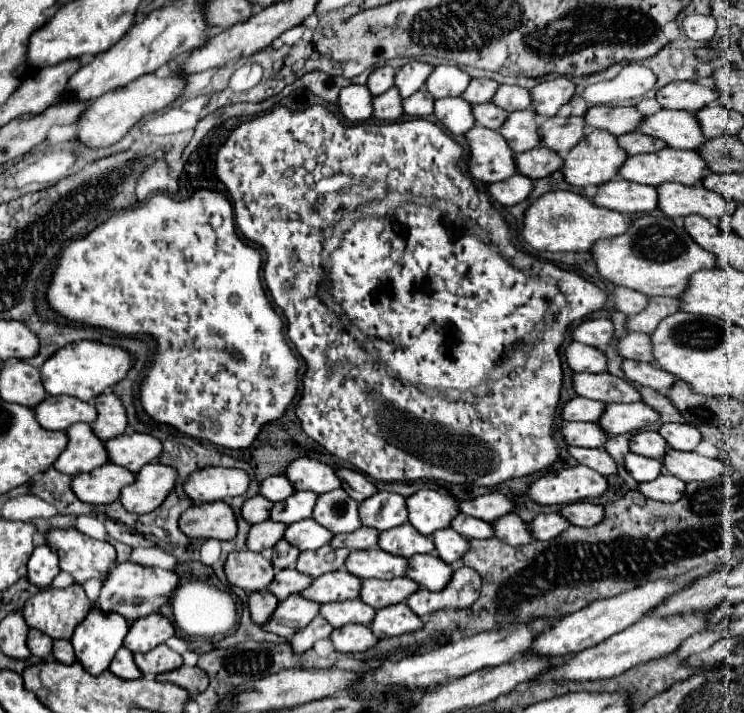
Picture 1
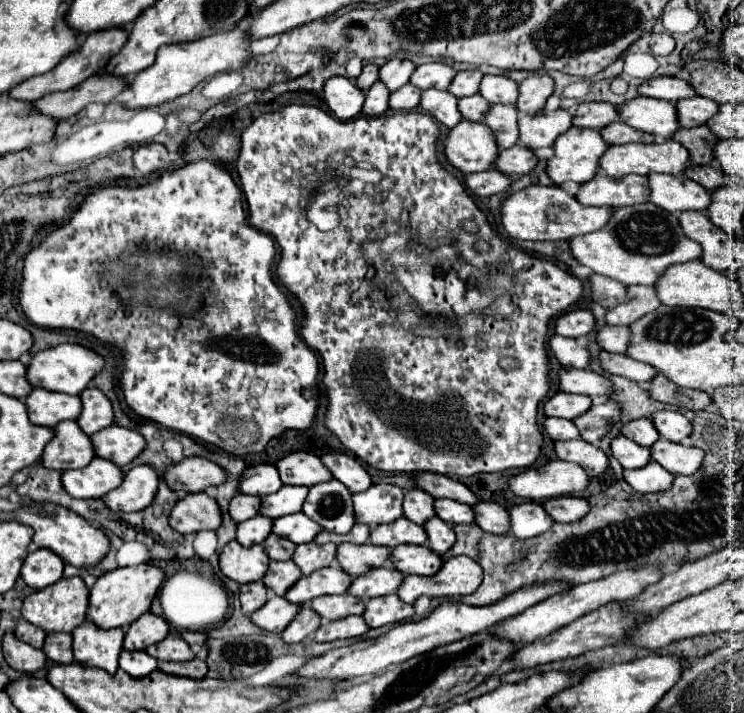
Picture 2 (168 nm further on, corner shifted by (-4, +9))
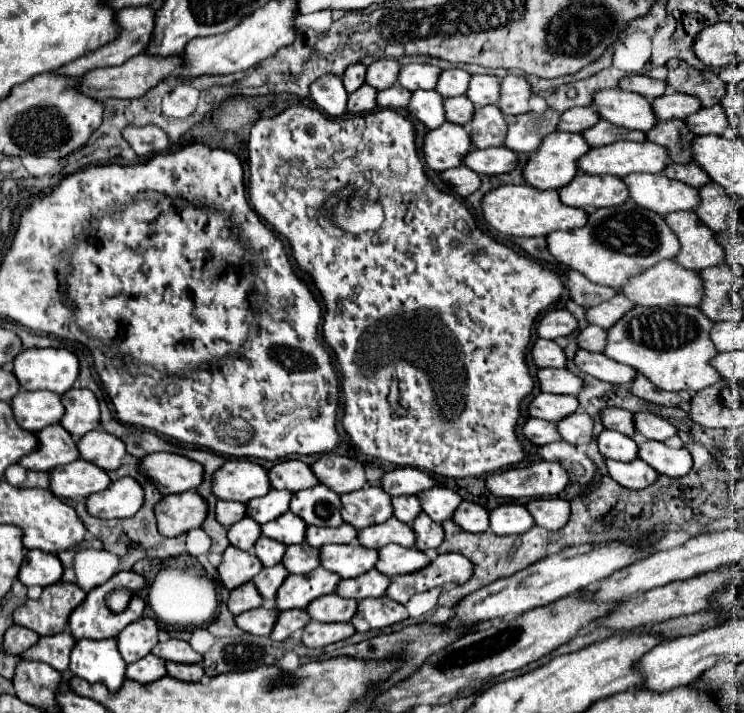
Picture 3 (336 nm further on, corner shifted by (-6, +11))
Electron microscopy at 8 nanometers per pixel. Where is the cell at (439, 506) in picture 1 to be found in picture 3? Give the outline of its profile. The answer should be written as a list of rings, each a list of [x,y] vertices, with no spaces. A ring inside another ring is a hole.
[[[399,496],[393,498],[393,516],[405,524],[411,524],[415,516],[421,512],[417,496]]]

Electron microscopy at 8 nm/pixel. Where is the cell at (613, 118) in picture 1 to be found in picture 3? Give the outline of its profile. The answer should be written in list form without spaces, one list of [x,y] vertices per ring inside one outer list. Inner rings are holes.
[[[589,106],[585,108],[571,108],[561,114],[559,118],[559,128],[561,132],[583,132],[599,122],[599,114],[591,110]]]

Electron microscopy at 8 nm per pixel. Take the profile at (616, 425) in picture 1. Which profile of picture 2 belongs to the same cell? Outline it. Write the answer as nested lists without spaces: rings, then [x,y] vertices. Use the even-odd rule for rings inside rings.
[[[609,398],[603,404],[589,408],[587,414],[575,418],[573,422],[581,430],[581,438],[583,440],[597,442],[609,432],[609,424],[613,420],[619,420],[619,418],[621,418],[621,406],[617,406],[617,402],[613,402]]]

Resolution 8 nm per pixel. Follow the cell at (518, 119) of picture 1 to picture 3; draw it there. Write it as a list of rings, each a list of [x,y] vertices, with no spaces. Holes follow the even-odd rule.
[[[483,106],[475,110],[469,126],[469,136],[475,148],[501,146],[507,134],[507,122],[499,106]]]

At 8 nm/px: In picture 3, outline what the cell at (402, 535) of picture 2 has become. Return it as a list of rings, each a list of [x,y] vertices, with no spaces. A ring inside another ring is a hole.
[[[391,518],[383,524],[375,524],[371,528],[363,528],[359,530],[357,536],[359,544],[365,548],[383,548],[387,544],[399,544],[399,546],[413,546],[415,544],[415,532],[411,530],[411,526],[399,522],[397,518]]]

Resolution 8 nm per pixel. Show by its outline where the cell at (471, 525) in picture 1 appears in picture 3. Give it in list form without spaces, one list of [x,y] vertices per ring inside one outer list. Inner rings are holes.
[[[435,486],[435,488],[429,488],[427,492],[419,492],[417,498],[421,502],[421,510],[433,522],[443,522],[443,520],[451,518],[455,508],[461,502],[461,496],[445,486]]]

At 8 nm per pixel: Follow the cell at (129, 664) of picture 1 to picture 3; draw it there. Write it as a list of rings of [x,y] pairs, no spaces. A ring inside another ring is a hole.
[[[147,654],[143,660],[127,666],[127,678],[135,680],[139,684],[151,684],[151,682],[159,680],[163,674],[167,674],[165,660],[153,656],[153,654]]]

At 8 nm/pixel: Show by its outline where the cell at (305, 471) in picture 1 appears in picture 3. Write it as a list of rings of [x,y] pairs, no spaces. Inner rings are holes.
[[[283,460],[275,464],[269,472],[269,484],[273,490],[289,490],[299,492],[317,484],[311,468],[299,460]]]

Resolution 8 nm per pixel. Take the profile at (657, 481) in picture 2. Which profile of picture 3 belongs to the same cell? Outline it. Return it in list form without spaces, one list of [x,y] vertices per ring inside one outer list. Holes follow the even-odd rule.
[[[605,460],[609,476],[629,488],[629,490],[641,490],[647,488],[657,480],[657,472],[647,466],[643,460],[631,460],[631,462],[617,462],[617,460]]]

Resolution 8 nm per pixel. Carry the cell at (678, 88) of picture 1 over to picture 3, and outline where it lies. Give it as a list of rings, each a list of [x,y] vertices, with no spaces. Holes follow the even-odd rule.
[[[631,74],[631,76],[625,76],[625,78],[619,80],[619,88],[641,94],[641,96],[653,100],[653,98],[664,94],[665,82],[663,80],[653,80],[649,76],[641,76],[641,74]]]

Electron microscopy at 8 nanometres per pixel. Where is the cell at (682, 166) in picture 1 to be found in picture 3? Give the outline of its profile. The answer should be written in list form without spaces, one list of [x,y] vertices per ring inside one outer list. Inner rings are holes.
[[[615,142],[591,148],[577,160],[577,170],[583,174],[627,176],[631,172],[663,172],[669,156],[667,150],[653,142]]]

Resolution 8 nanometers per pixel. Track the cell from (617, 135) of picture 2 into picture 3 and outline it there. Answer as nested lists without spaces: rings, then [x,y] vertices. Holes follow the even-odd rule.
[[[599,120],[595,126],[591,126],[587,132],[583,132],[583,138],[587,140],[587,144],[591,148],[597,146],[605,146],[617,140],[631,140],[631,142],[643,142],[645,140],[645,132],[639,130],[623,130],[619,126],[609,124],[607,120]]]

